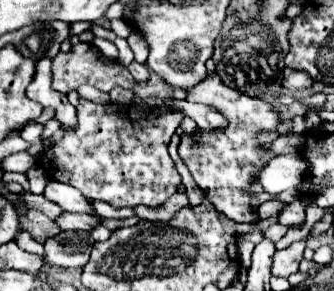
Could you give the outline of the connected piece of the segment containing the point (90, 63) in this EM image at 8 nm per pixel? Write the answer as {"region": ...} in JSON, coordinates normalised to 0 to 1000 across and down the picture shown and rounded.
{"region":[[[231,144],[207,179],[177,179],[159,199],[159,296],[165,296],[165,309],[207,323],[213,309],[225,309],[243,289],[266,289],[266,296],[284,296],[308,316],[332,316],[332,302],[344,302],[344,296],[398,309],[404,275],[386,261],[386,241],[368,220],[308,192],[284,151]]]}

